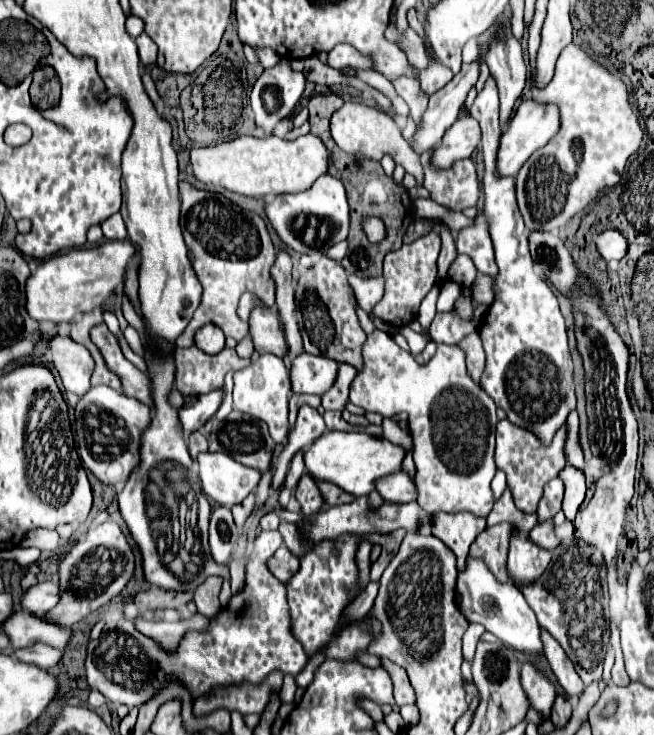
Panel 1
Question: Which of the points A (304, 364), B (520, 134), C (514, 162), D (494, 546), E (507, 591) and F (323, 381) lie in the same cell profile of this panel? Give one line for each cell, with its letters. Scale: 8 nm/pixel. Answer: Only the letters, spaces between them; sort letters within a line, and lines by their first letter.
A F
B C
D
E

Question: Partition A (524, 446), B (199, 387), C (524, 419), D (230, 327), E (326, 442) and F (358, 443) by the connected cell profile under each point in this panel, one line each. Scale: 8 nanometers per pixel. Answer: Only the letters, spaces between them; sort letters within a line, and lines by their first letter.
A
B
C
D
E F

